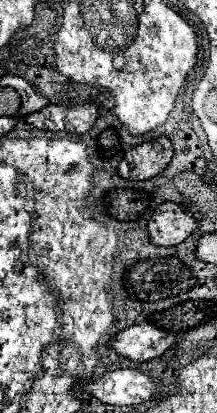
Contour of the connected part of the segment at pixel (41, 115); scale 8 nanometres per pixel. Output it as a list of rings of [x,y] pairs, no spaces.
[[[86,102],[76,106],[50,104],[32,116],[26,116],[26,122],[40,130],[66,132],[66,134],[84,134],[98,120],[98,104]]]

